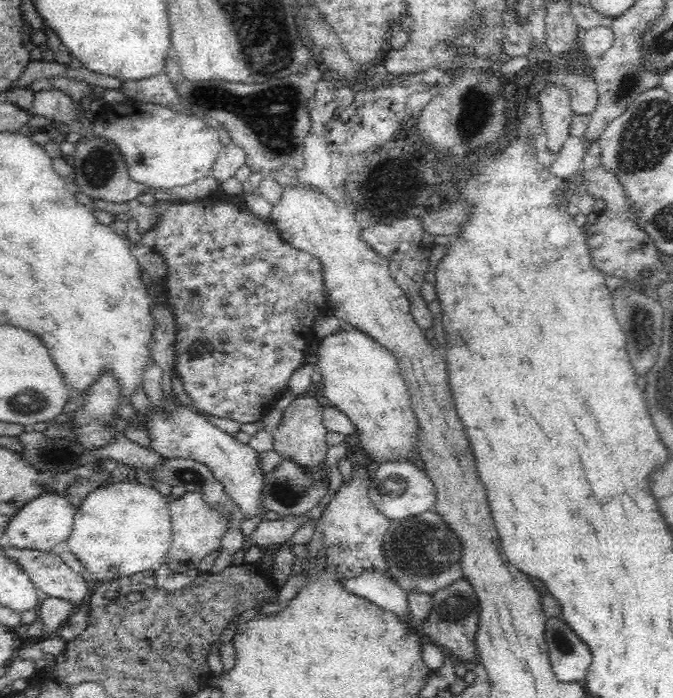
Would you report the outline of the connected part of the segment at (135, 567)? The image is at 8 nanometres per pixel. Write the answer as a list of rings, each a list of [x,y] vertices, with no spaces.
[[[136,480],[97,488],[78,506],[65,548],[94,574],[97,582],[131,577],[145,570],[158,571],[172,540],[169,504],[157,489]]]

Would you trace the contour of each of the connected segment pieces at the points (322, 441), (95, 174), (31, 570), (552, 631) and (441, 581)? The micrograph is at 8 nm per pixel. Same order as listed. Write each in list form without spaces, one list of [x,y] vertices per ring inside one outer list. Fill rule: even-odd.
[[[298,398],[296,402],[292,401],[290,406],[282,412],[278,426],[272,430],[273,450],[281,454],[284,459],[296,463],[296,467],[302,467],[306,473],[310,473],[312,478],[318,475],[318,479],[314,479],[316,483],[322,483],[322,487],[328,490],[329,477],[326,464],[326,434],[329,430],[323,423],[323,408],[320,408],[320,403],[314,402],[312,398]]]
[[[89,136],[75,143],[75,148],[76,151],[69,158],[73,168],[70,186],[72,187],[72,180],[76,180],[76,186],[82,190],[82,194],[90,196],[93,200],[124,204],[136,199],[142,192],[148,191],[148,186],[130,178],[125,161],[114,143],[108,143],[106,139],[100,139],[100,137]]]
[[[2,541],[2,549],[4,549],[4,556],[10,560],[14,560],[14,563],[18,564],[19,568],[27,574],[29,580],[33,582],[34,587],[40,592],[42,597],[55,597],[78,606],[83,605],[90,594],[92,584],[86,583],[80,573],[72,571],[60,559],[58,552],[19,549],[7,544],[5,541]]]
[[[548,618],[545,628],[549,660],[558,681],[583,682],[592,658],[588,646],[564,623],[562,618]]]
[[[434,510],[391,521],[383,538],[383,556],[402,591],[432,595],[463,578],[462,543],[449,524]]]

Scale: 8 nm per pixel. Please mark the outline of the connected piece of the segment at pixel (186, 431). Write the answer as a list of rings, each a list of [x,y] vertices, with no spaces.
[[[168,404],[164,410],[154,408],[148,420],[150,428],[150,444],[163,458],[186,458],[196,460],[210,467],[213,475],[224,485],[232,503],[238,506],[242,520],[250,518],[264,519],[266,508],[263,501],[263,476],[261,469],[261,453],[250,447],[248,443],[240,443],[233,435],[224,432],[208,419],[196,414],[196,409],[186,406]]]

